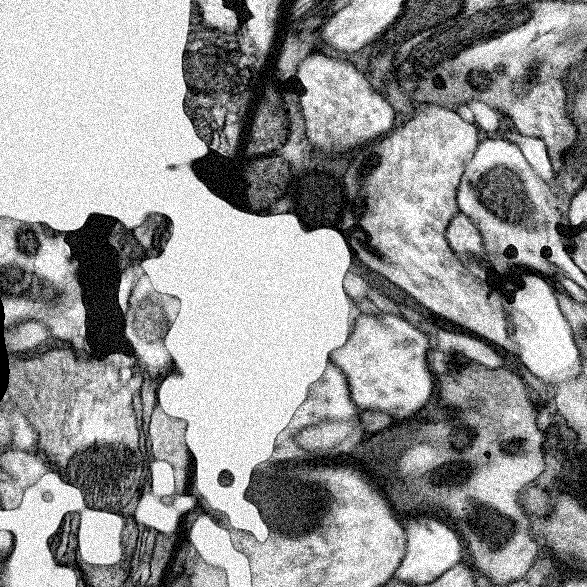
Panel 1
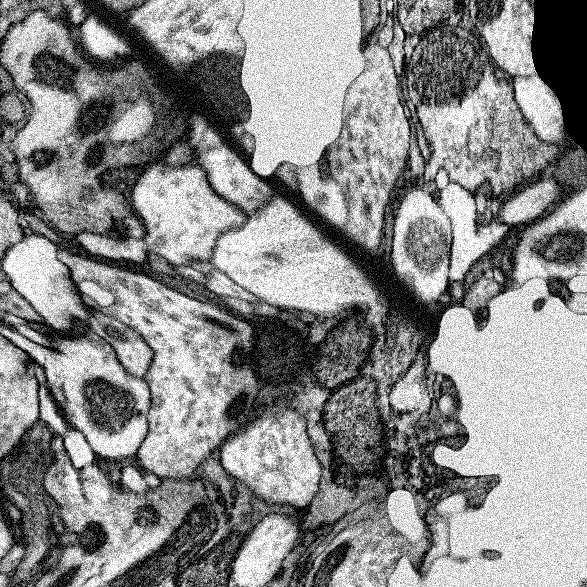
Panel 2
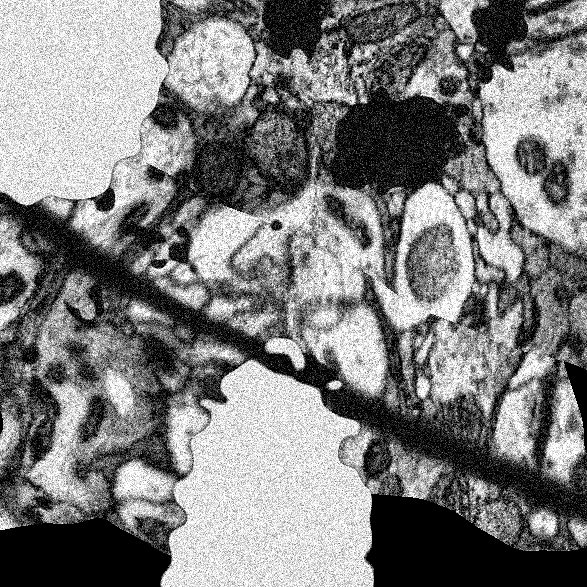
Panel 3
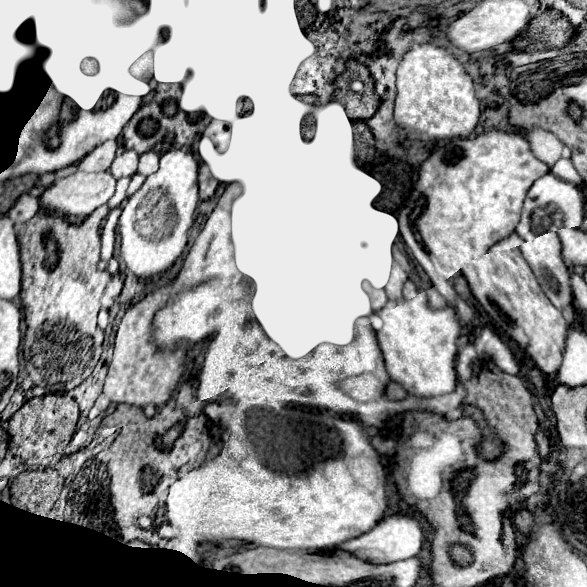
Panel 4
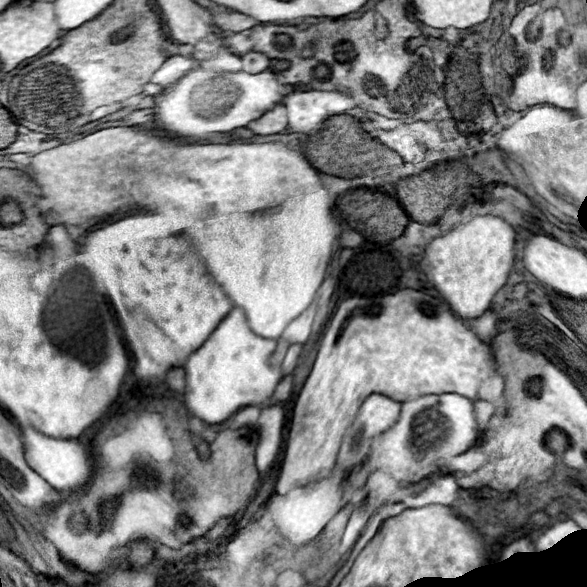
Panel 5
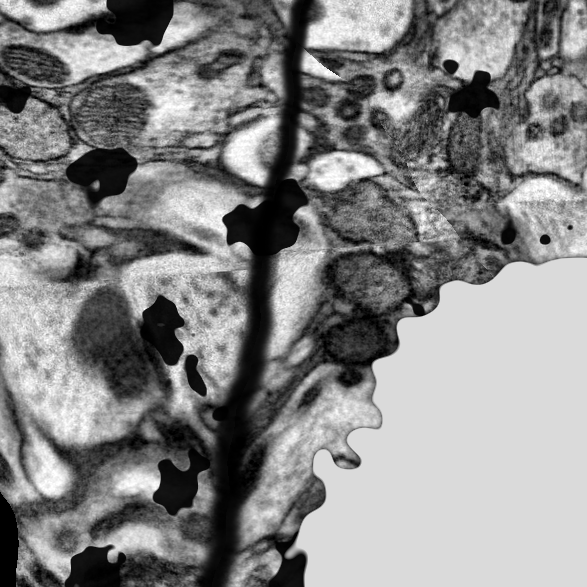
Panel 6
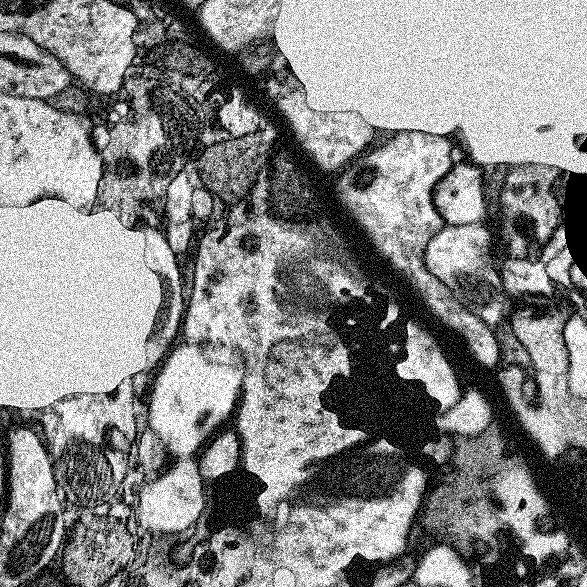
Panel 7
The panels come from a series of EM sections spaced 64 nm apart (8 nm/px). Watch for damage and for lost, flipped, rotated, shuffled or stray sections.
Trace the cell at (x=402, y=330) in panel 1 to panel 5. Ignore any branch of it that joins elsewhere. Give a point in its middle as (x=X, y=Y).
(x=232, y=369)

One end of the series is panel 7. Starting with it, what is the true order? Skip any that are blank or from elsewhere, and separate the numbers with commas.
7, 3, 6, 4, 5, 2, 1

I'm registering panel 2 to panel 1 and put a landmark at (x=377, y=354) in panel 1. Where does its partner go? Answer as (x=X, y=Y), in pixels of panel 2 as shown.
(x=187, y=224)

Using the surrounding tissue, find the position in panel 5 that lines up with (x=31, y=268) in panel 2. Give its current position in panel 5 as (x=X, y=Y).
(x=295, y=519)

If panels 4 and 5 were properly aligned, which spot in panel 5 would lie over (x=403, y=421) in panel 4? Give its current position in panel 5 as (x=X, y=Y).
(x=157, y=400)

